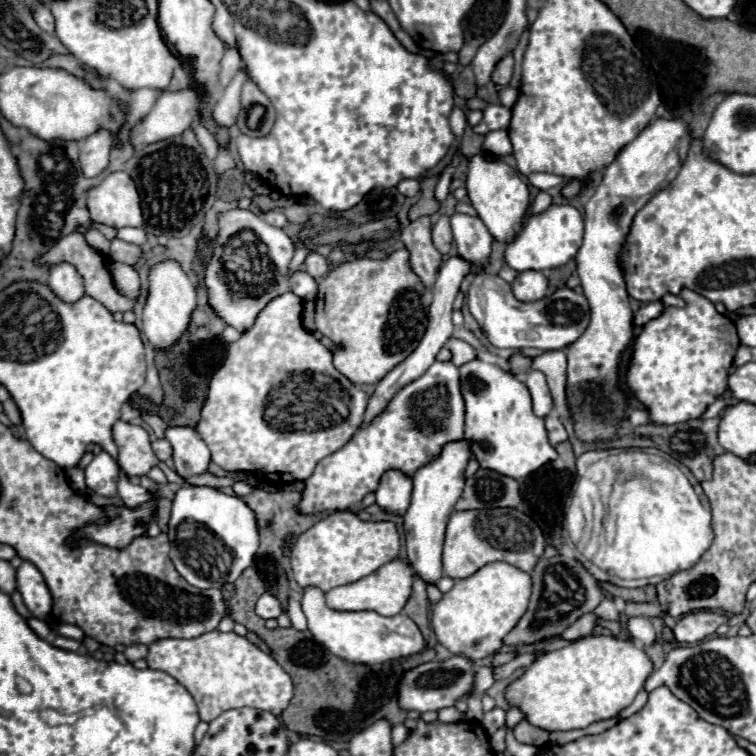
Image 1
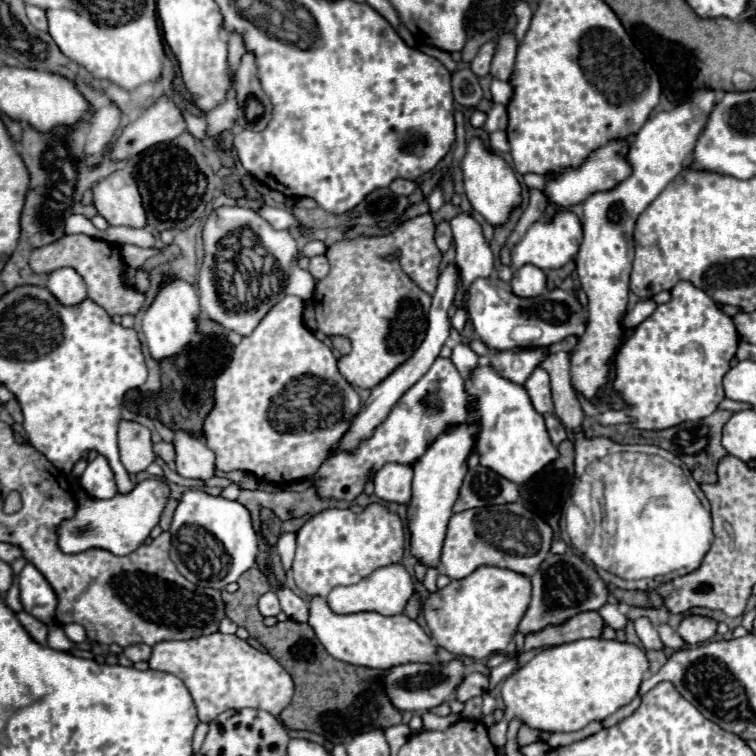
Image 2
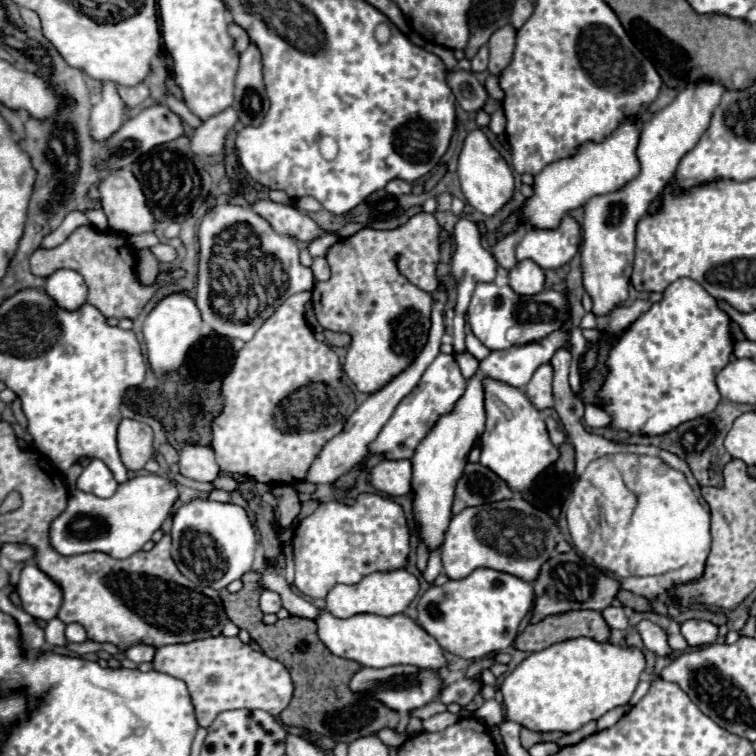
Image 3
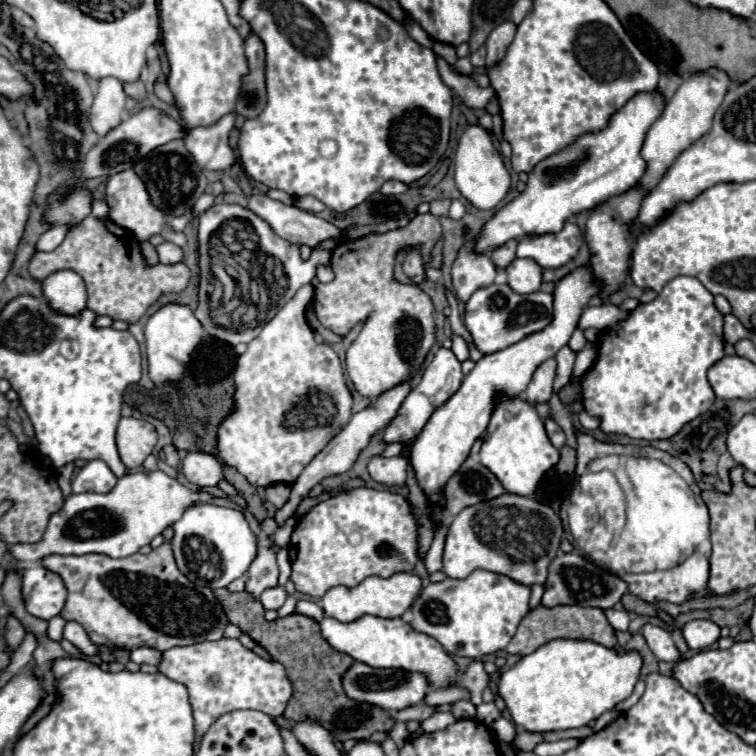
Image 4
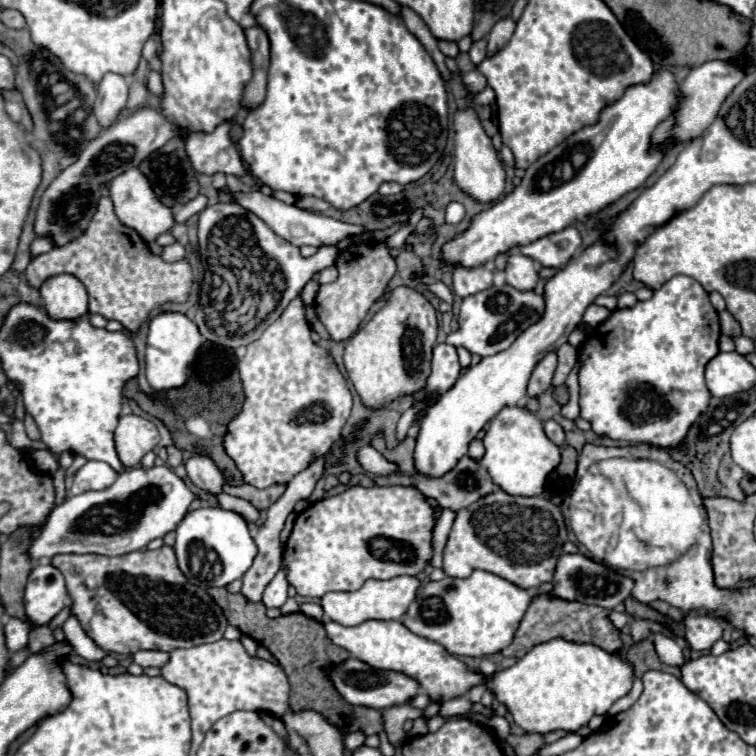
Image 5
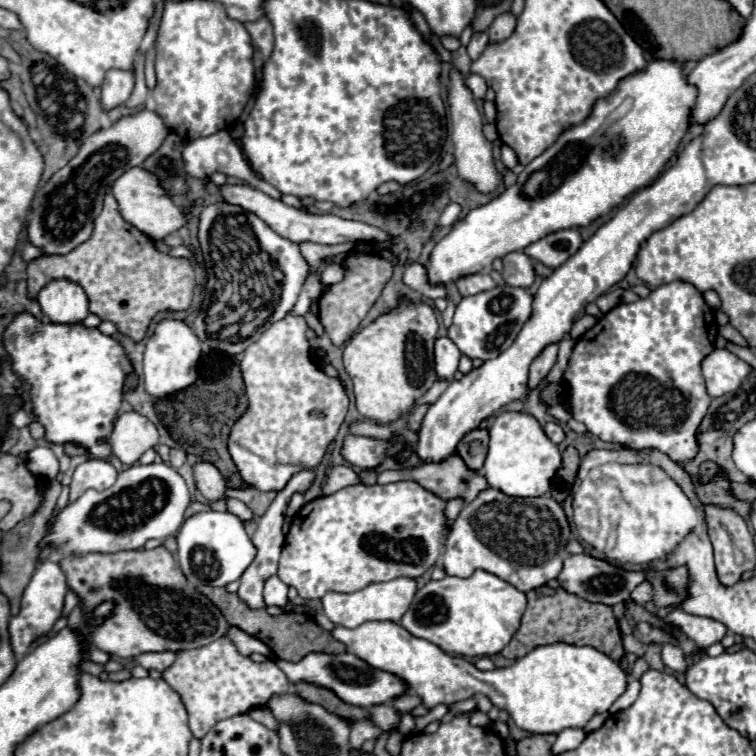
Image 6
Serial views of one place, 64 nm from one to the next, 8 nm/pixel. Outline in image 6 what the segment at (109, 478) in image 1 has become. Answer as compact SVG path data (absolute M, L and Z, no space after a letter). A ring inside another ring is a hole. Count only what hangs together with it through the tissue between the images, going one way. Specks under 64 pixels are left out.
M86 460L86 462L82 462L72 474L68 502L82 496L88 488L94 488L94 490L110 488L116 482L116 474L118 474L116 468L106 460Z

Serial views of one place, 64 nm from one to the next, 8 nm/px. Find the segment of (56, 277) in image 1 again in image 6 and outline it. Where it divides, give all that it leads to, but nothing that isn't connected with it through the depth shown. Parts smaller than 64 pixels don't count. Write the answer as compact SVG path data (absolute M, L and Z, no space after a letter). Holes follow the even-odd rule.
M52 280L40 290L38 304L54 324L76 324L88 316L86 292L70 280Z

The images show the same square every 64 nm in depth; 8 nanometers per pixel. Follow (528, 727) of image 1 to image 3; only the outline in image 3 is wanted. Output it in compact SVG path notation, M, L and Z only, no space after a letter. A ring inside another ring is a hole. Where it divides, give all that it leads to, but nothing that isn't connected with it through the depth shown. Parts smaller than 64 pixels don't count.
M522 728L522 732L520 732L520 742L522 742L522 746L528 750L528 748L532 748L534 744L542 742L542 734L540 734L540 732L532 732L532 730Z

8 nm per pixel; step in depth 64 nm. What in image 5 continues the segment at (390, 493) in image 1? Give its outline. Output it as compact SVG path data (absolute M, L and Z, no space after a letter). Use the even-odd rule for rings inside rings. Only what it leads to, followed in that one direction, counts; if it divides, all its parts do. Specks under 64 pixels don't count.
M372 444L360 446L358 452L356 452L356 460L358 460L358 464L360 464L366 472L374 472L374 474L378 474L378 476L388 476L388 474L392 474L392 472L398 468L396 464L388 462Z

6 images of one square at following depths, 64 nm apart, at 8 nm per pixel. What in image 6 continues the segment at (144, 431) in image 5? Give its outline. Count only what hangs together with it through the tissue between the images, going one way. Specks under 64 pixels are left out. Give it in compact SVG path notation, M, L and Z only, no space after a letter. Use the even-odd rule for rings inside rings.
M134 410L124 412L116 418L108 444L122 464L132 466L148 448L158 444L158 430L146 416Z

